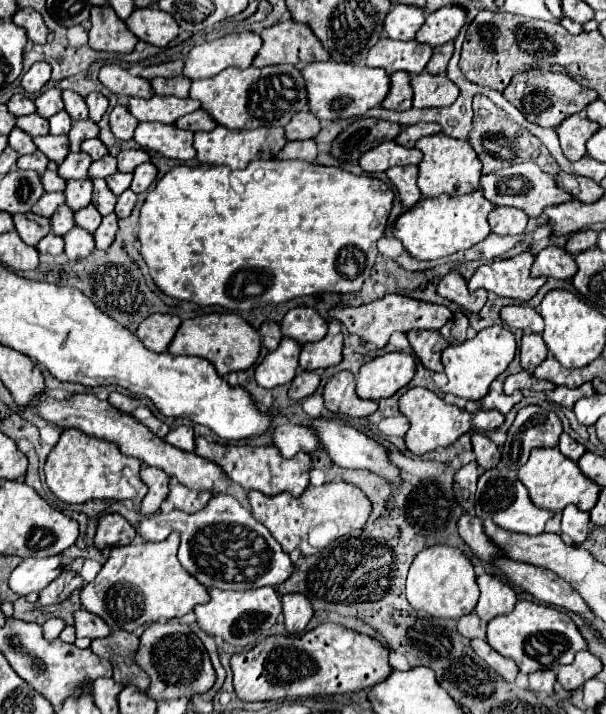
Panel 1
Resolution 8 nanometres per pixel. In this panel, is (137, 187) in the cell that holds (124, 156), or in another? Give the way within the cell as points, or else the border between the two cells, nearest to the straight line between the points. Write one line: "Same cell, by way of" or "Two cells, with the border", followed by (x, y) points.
Two cells, with the border (133, 173), (137, 166), (140, 166), (141, 164), (150, 161)

